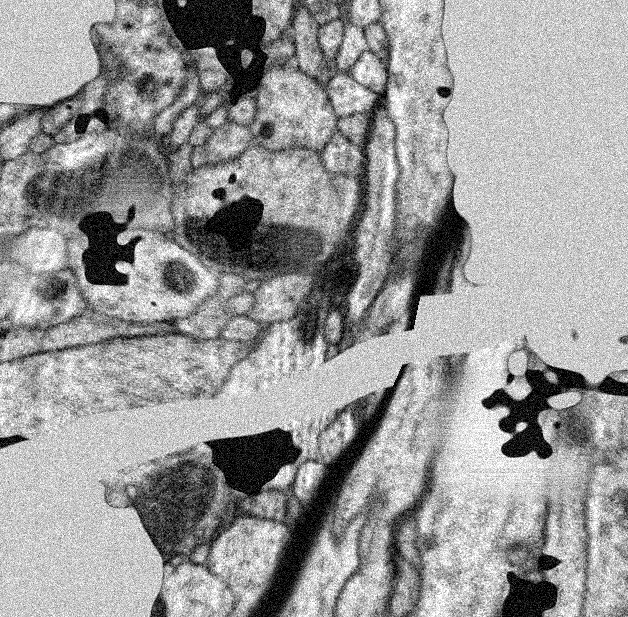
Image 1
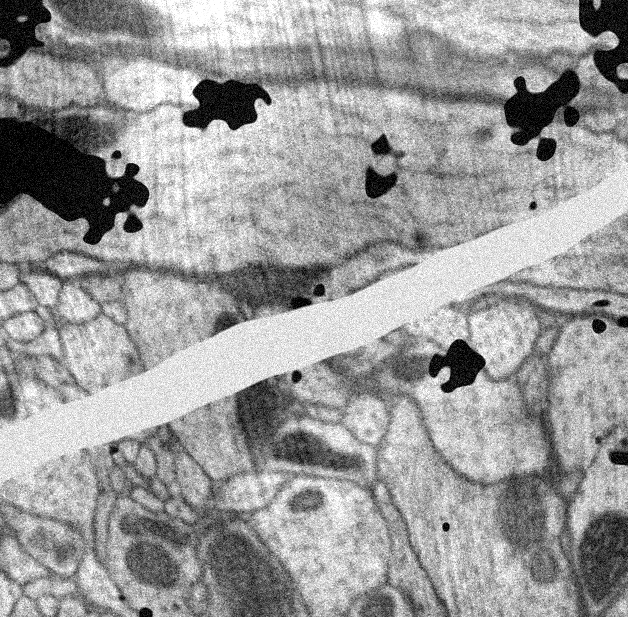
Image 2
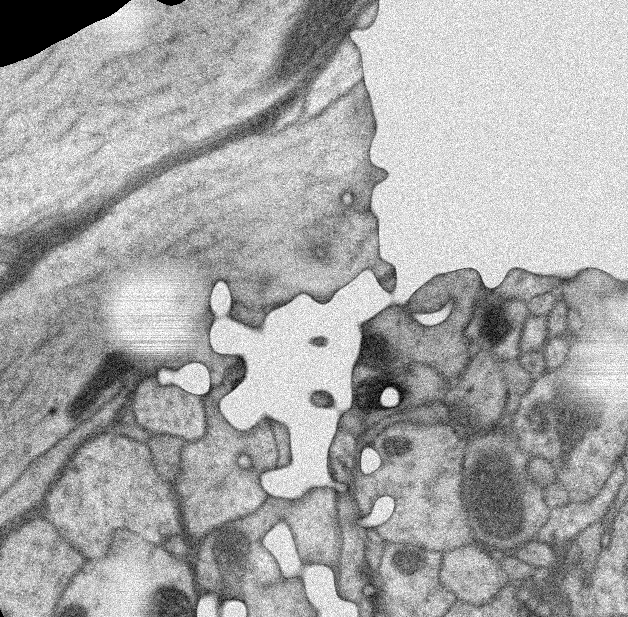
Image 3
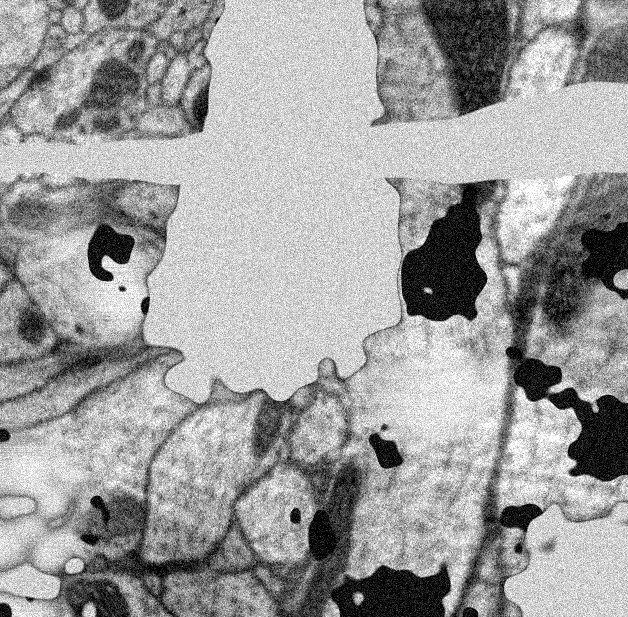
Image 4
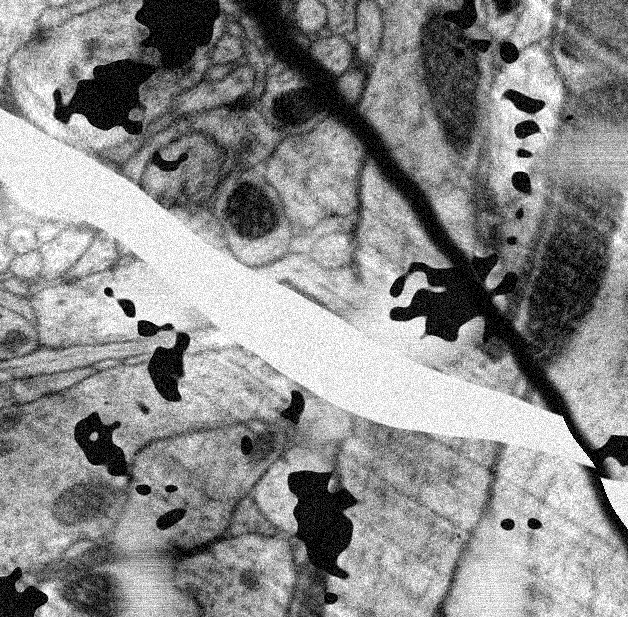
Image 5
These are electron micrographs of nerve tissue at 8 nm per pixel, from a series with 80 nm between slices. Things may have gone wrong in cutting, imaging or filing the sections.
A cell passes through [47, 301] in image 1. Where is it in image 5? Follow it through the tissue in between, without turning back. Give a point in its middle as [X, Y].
[0, 336]

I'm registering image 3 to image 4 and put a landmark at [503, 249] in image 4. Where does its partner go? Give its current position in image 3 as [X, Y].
[325, 104]

